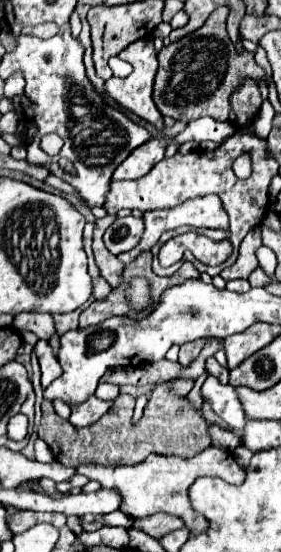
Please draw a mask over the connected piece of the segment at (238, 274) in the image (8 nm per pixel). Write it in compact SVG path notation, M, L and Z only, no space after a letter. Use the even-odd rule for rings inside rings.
M258 226L248 232L245 241L239 247L237 261L231 267L223 269L221 271L221 277L225 281L231 281L231 279L247 279L258 267L258 260L255 253L261 245L261 228Z

